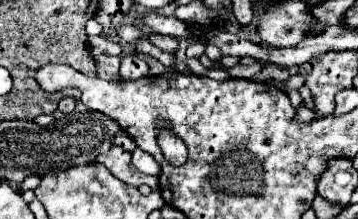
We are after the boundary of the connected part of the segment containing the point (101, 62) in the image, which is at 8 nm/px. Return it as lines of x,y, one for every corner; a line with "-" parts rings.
101,54
95,58
95,62
97,73
102,79
114,82
122,80
119,74
120,56
106,56

